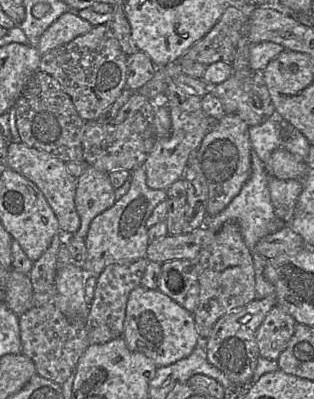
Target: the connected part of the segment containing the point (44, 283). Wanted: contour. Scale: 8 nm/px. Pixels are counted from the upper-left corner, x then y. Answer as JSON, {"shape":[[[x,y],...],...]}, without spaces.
{"shape":[[[60,229],[53,237],[45,253],[34,262],[34,266],[29,273],[34,292],[47,292],[55,284],[58,252],[62,245],[66,246],[67,240],[72,239],[72,235],[72,233]]]}

